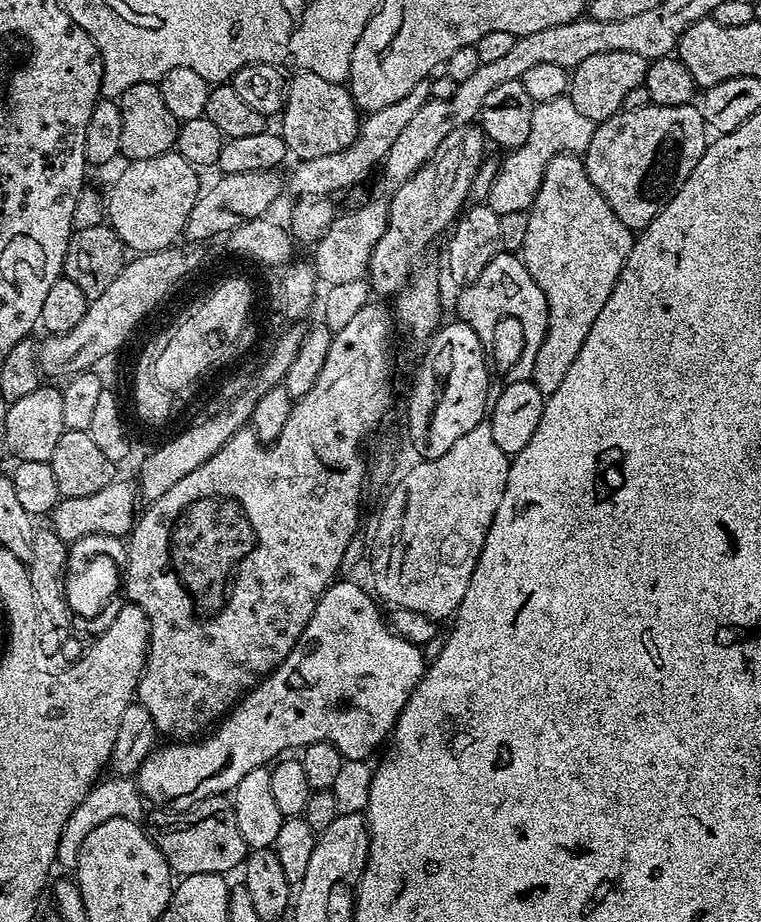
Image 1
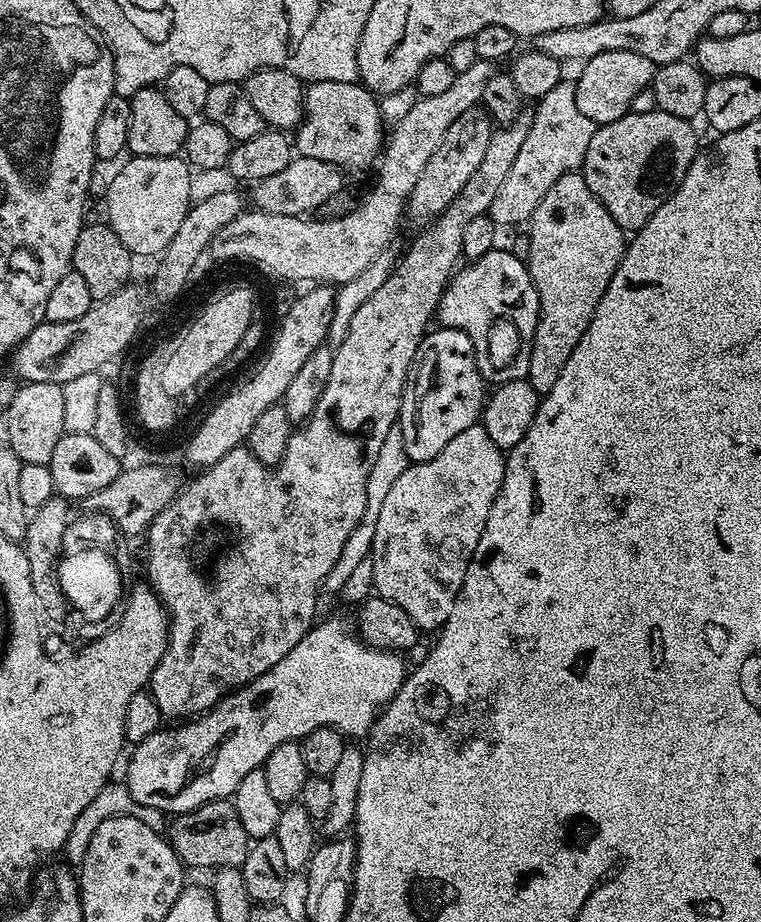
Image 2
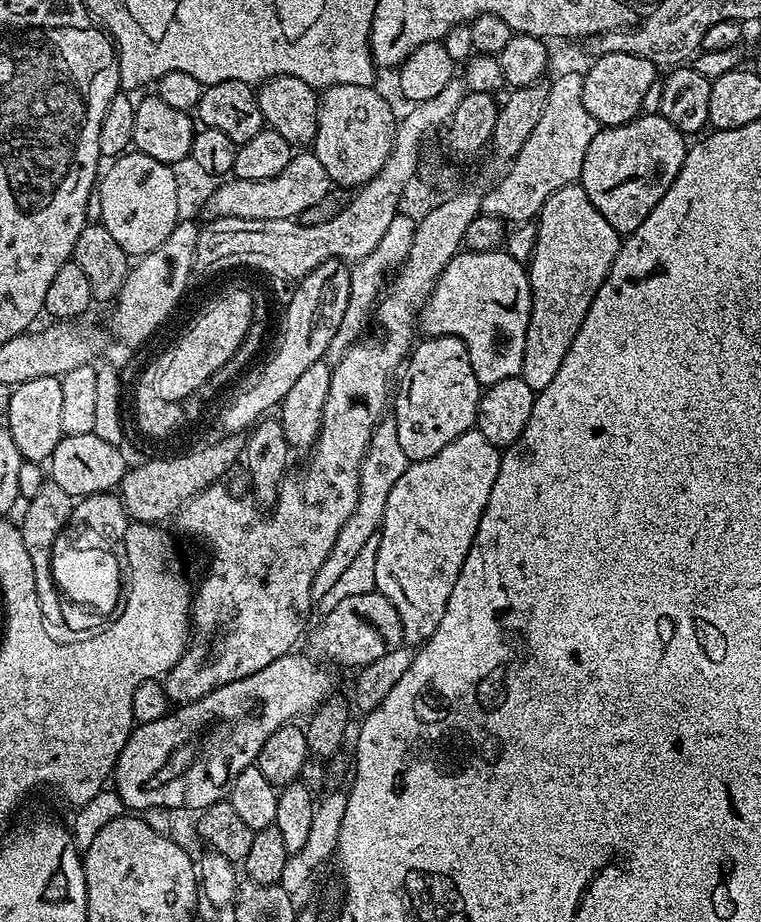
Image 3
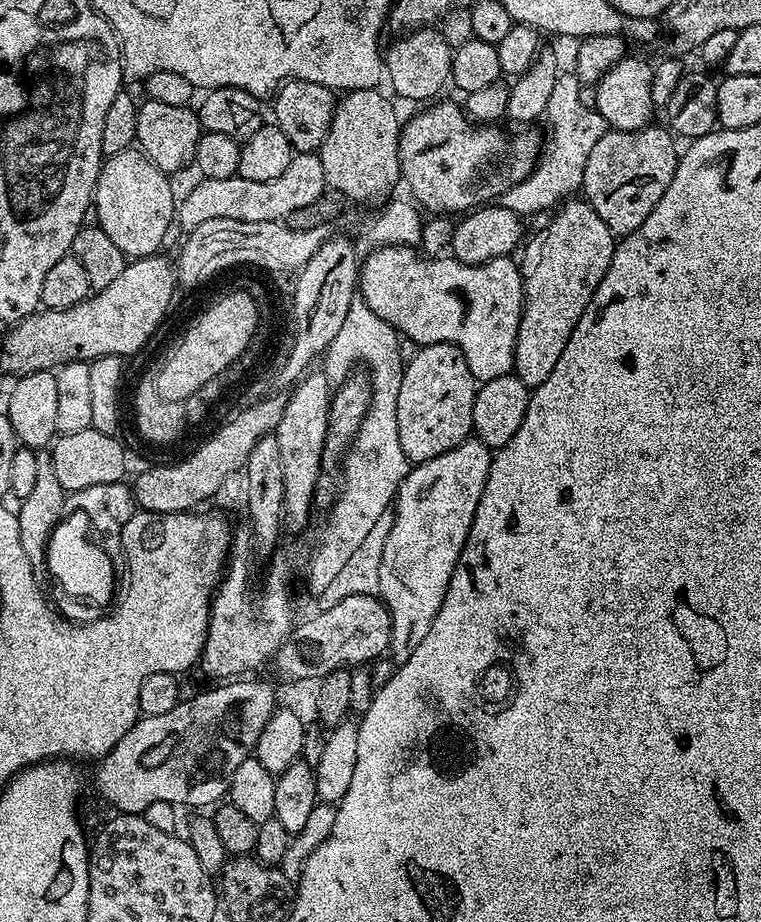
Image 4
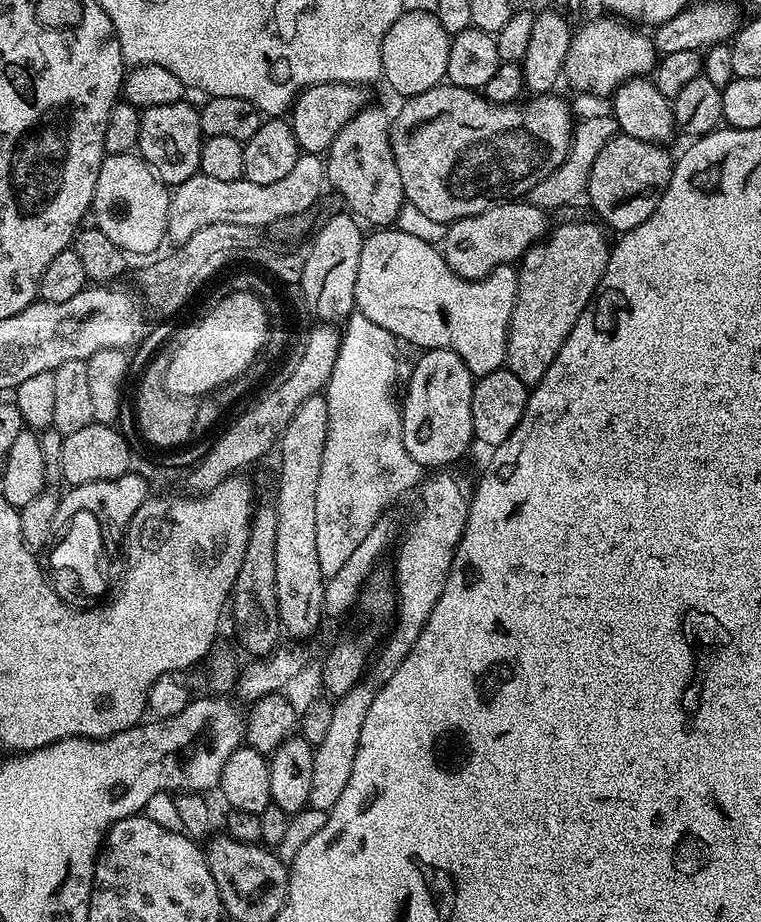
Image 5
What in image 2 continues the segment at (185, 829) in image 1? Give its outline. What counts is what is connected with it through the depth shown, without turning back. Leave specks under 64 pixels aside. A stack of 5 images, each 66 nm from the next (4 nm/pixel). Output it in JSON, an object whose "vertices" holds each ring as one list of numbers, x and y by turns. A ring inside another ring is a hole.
{"vertices":[[228,798,211,800,192,812,177,815,167,829,166,839,189,869,208,868,207,870,239,868,246,862,250,843,250,837,242,826,242,818,238,818,235,803]]}

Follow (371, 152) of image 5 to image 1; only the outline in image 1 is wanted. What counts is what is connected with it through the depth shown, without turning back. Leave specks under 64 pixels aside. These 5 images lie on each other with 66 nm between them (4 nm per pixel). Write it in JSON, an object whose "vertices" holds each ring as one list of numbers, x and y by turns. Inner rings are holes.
{"vertices":[[297,71,295,75,287,85,278,125,278,131,283,136,289,153,296,156,297,161,313,160,350,147,356,141,362,123,361,113,351,92,344,84,326,82,326,78,318,78,318,74]]}

